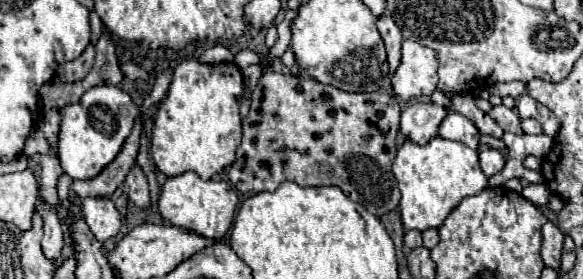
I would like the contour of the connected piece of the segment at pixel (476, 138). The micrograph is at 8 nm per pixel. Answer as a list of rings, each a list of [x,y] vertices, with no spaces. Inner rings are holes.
[[[452,109],[448,111],[448,117],[442,121],[438,135],[444,139],[466,143],[472,149],[478,149],[478,145],[480,145],[480,131],[476,129],[476,125],[470,119],[466,119],[464,115],[454,113]]]

